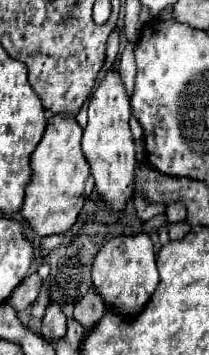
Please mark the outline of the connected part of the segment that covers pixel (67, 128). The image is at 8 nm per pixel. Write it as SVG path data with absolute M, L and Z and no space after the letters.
M55 115L47 125L41 143L31 155L33 179L25 191L21 215L27 225L31 225L31 231L39 237L67 233L75 225L85 199L95 189L95 181L81 153L81 135L83 129L73 117Z

